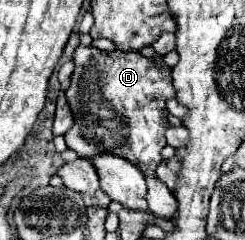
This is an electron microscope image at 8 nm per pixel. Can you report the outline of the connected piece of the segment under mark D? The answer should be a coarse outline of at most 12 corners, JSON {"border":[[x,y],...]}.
{"border":[[79,44],[65,142],[81,158],[115,154],[147,178],[155,216],[177,198],[157,176],[163,56]]}

